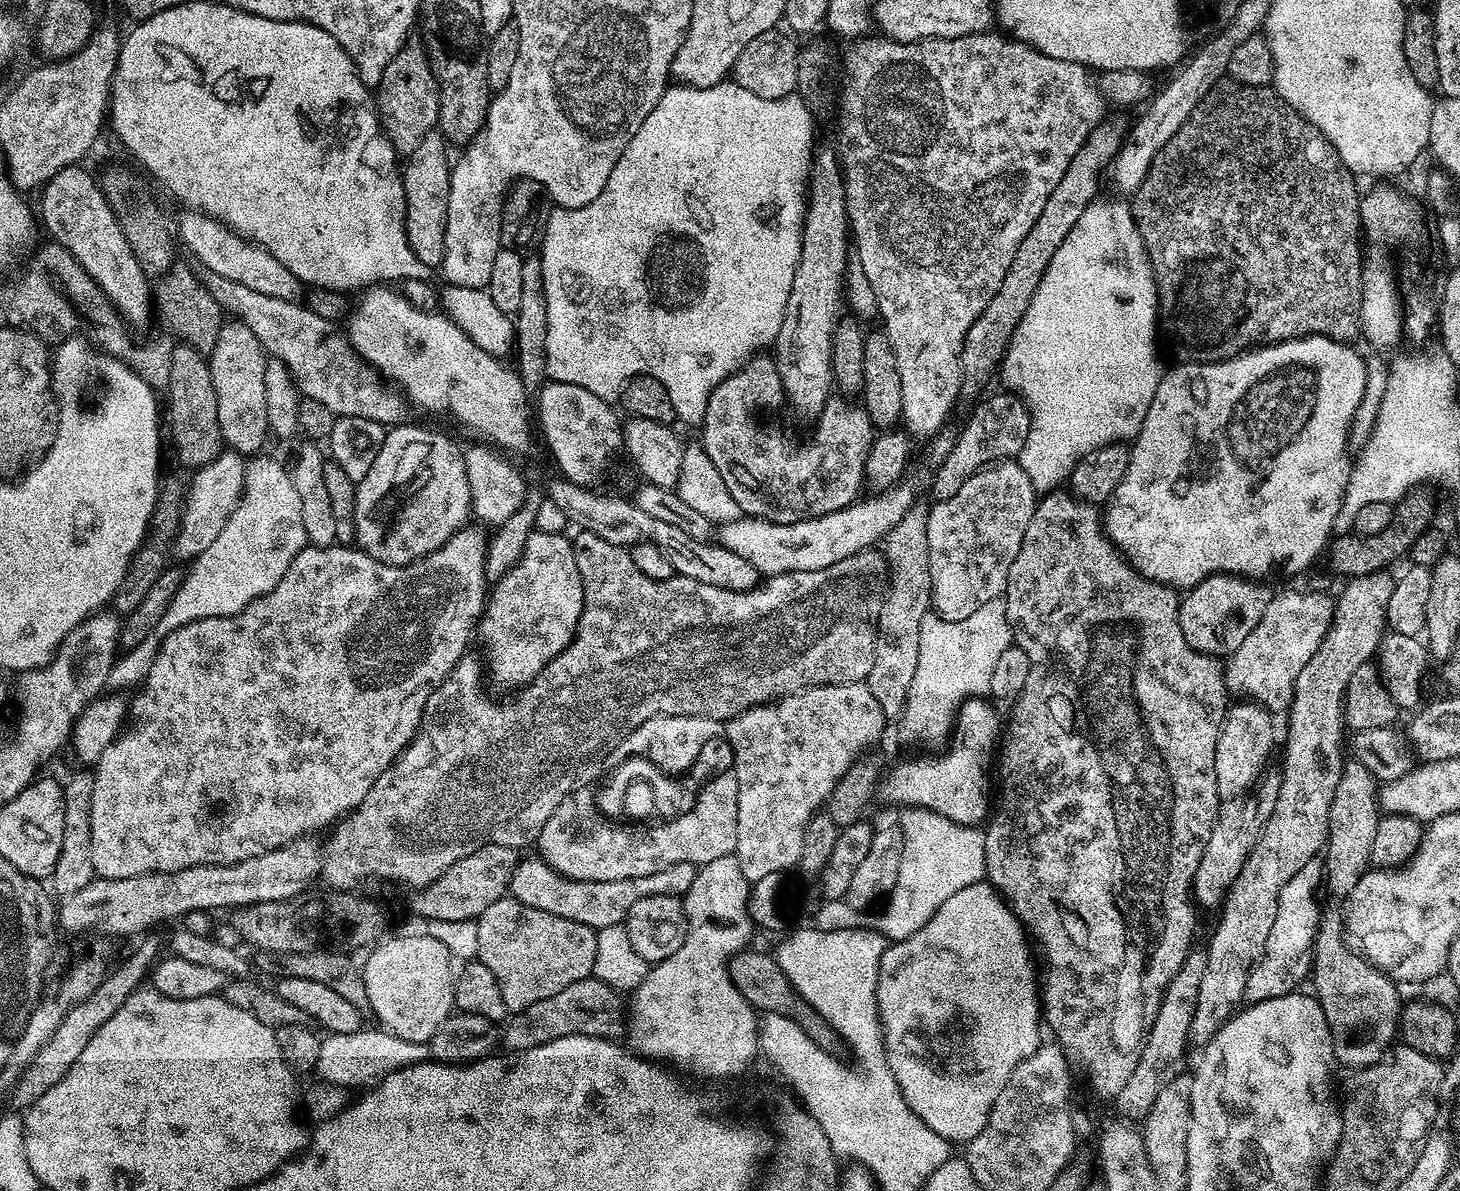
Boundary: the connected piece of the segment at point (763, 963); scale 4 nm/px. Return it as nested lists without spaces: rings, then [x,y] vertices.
[[[745,950],[735,952],[732,959],[728,961],[728,973],[734,982],[734,986],[744,998],[746,1002],[761,1013],[779,1012],[781,1015],[791,1016],[796,1023],[808,1033],[811,1039],[815,1040],[821,1046],[831,1045],[834,1040],[834,1033],[819,1016],[813,1013],[809,1004],[797,996],[791,984],[788,983],[786,974],[781,970],[780,964],[775,955],[764,952],[752,952],[753,950]]]

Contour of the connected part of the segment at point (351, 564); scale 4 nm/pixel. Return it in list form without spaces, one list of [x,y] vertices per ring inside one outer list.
[[[472,527],[461,528],[438,550],[402,566],[378,562],[356,546],[306,546],[294,562],[290,562],[278,586],[265,596],[252,600],[250,606],[238,614],[195,620],[163,637],[142,687],[135,693],[136,701],[133,699],[130,704],[131,715],[136,715],[136,721],[133,724],[131,721],[116,741],[106,746],[94,764],[90,846],[96,876],[102,880],[117,880],[147,872],[186,870],[203,864],[233,864],[266,854],[299,836],[319,833],[319,828],[327,829],[354,811],[362,798],[370,794],[370,786],[374,786],[380,775],[396,763],[397,756],[416,735],[430,694],[434,694],[450,670],[454,670],[456,663],[469,651],[468,639],[477,631],[486,607],[484,555],[488,549],[486,532]]]

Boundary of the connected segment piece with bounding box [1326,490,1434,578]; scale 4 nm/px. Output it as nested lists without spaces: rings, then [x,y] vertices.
[[[1424,490],[1409,491],[1407,496],[1400,499],[1395,505],[1392,521],[1390,526],[1386,526],[1386,530],[1369,536],[1351,534],[1352,536],[1338,537],[1339,535],[1337,535],[1326,548],[1326,560],[1328,556],[1329,566],[1338,575],[1344,576],[1343,578],[1351,578],[1362,574],[1383,572],[1391,569],[1390,566],[1395,560],[1400,560],[1403,556],[1405,559],[1411,553],[1418,534],[1422,534],[1427,528],[1433,527],[1434,524],[1432,504],[1428,501],[1427,494],[1420,491]]]

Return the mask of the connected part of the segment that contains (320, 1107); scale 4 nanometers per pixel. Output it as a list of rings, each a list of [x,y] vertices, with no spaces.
[[[387,1038],[388,1040],[360,1039],[321,1039],[318,1062],[314,1072],[328,1084],[316,1084],[309,1092],[306,1092],[306,1108],[308,1104],[308,1112],[313,1116],[313,1121],[329,1120],[329,1118],[337,1116],[339,1112],[343,1112],[348,1107],[350,1095],[348,1096],[348,1092],[344,1088],[361,1087],[360,1089],[363,1089],[365,1086],[375,1085],[399,1068],[405,1068],[413,1062],[427,1061],[430,1056],[427,1044],[415,1044],[395,1038]]]

